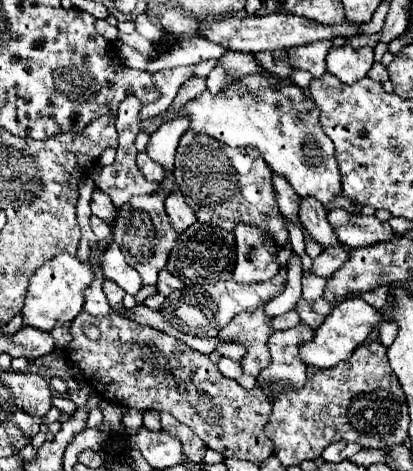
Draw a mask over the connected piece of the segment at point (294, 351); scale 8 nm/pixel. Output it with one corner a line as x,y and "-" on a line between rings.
298,324
290,330
274,332
268,340
272,362
260,372
258,384
266,394
278,394
280,382
290,382
292,388
300,388
306,382
306,364
300,360
298,346
312,340
314,330
306,324

